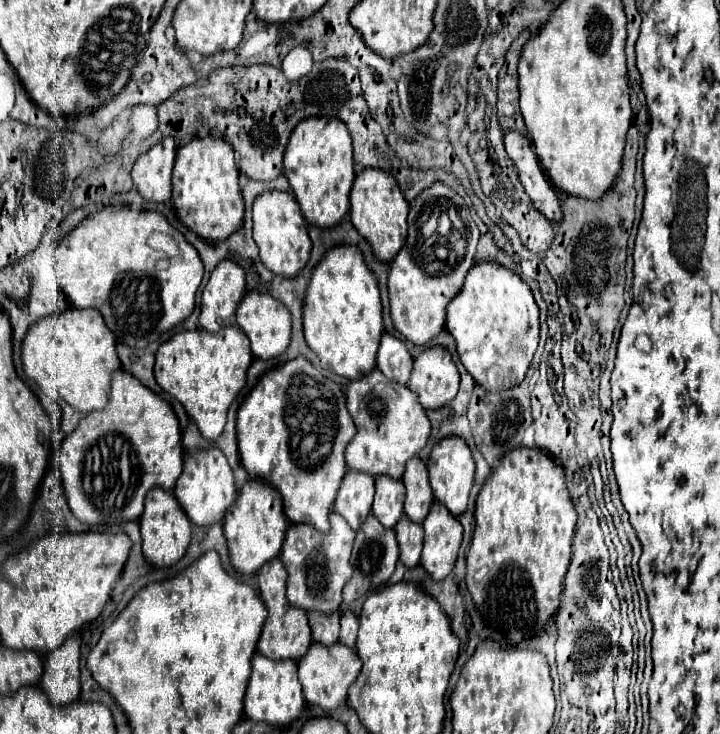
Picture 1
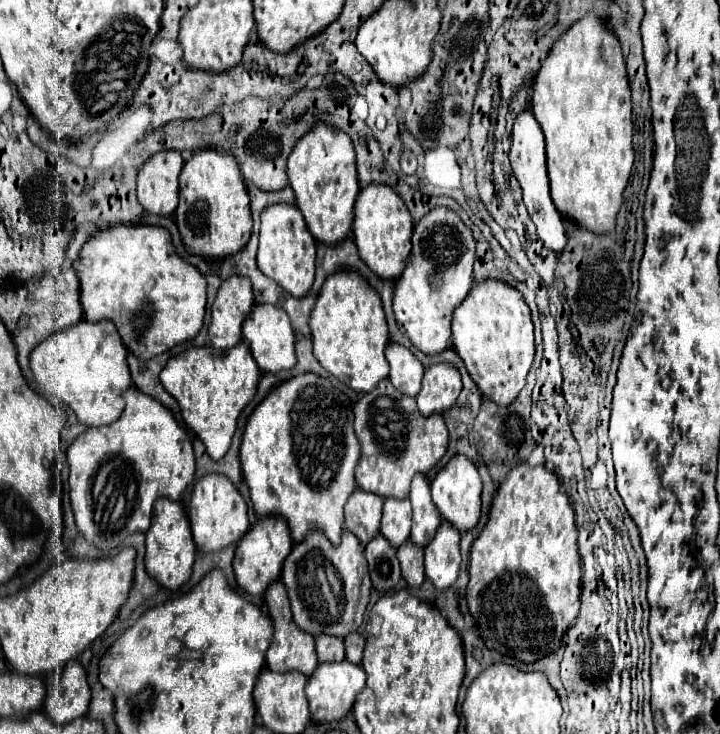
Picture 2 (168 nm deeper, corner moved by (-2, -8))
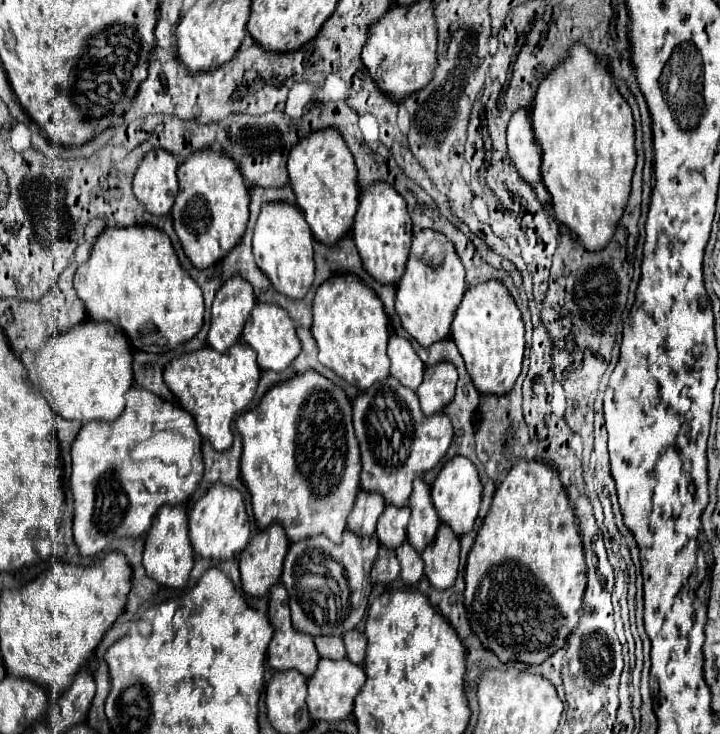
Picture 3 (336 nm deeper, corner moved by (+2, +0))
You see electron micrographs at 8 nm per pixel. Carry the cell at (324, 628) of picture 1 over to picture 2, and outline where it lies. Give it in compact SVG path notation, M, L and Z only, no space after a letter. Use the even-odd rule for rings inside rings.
M318 635L316 637L316 651L318 661L342 661L344 659L344 641L332 635Z

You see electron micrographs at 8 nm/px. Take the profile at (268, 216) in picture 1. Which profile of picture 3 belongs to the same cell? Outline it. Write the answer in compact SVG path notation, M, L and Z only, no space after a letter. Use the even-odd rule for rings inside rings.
M282 201L266 203L254 227L252 243L254 243L256 265L270 279L272 287L278 293L286 295L288 299L302 299L314 281L314 259L312 259L314 237L306 219L302 217L300 207Z

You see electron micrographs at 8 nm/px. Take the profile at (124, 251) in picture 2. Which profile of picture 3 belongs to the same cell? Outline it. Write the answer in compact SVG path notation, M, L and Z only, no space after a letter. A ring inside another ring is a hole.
M150 225L106 227L90 261L78 267L74 287L90 319L122 327L138 351L166 353L190 341L204 325L202 289L180 267L168 235Z

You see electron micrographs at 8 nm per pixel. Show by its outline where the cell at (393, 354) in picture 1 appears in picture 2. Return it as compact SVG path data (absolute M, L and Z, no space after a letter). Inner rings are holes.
M388 343L386 359L390 363L388 379L392 381L392 385L404 395L416 397L416 393L420 391L422 375L424 375L422 363L412 355L410 349L396 343Z

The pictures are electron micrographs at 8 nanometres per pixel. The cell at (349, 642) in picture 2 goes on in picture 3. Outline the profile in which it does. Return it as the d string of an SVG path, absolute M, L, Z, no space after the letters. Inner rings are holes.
M352 629L352 631L348 631L346 635L342 635L342 639L344 639L344 645L346 645L346 657L348 657L352 663L362 665L364 655L366 655L366 645L368 645L366 635L360 633L358 629Z

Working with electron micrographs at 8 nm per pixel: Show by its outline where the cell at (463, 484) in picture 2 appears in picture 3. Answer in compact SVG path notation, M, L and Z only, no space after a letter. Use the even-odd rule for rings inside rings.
M456 455L442 467L432 485L432 503L436 507L440 521L450 525L458 537L466 535L468 531L472 531L474 521L478 517L480 499L482 499L482 483L476 467L470 463L470 459L462 459L462 455Z

